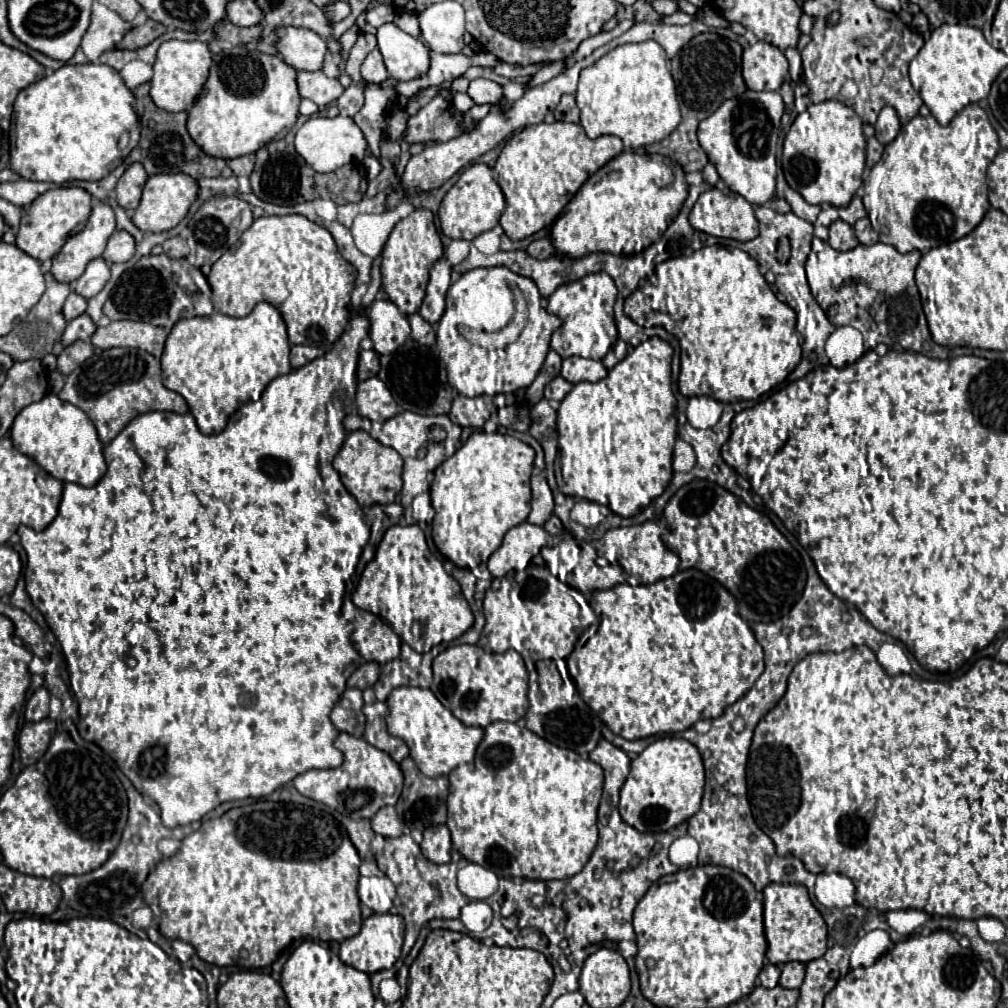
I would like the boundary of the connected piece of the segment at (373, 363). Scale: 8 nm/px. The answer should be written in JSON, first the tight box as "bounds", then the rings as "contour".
{"bounds":[357,350,379,382],"contour":[[[361,350],[359,366],[357,366],[359,382],[367,380],[369,376],[375,376],[377,372],[379,372],[379,354],[375,350]]]}

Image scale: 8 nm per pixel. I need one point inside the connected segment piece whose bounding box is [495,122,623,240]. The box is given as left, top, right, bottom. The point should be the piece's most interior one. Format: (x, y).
(541, 168)

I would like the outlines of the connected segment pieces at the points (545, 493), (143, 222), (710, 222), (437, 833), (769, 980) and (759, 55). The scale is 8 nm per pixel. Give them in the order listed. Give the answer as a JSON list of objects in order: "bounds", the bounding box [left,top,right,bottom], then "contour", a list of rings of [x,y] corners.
[{"bounds":[527,472,553,526],"contour":[[[541,472],[531,476],[531,494],[531,514],[529,514],[527,522],[543,526],[549,520],[549,516],[553,514],[553,494]]]},{"bounds":[133,174,199,232],"contour":[[[157,174],[157,176],[151,176],[143,188],[143,198],[141,198],[141,204],[137,206],[135,214],[133,214],[133,222],[139,230],[143,232],[163,232],[163,230],[171,230],[175,228],[183,218],[185,214],[189,212],[191,204],[195,202],[197,198],[197,190],[199,190],[199,184],[193,176],[189,174]]]},{"bounds":[689,188,759,242],"contour":[[[711,188],[703,192],[689,214],[689,222],[695,230],[701,230],[705,234],[719,236],[719,238],[733,238],[741,242],[753,240],[759,234],[759,224],[753,214],[753,206],[741,194],[735,194],[729,188],[723,188],[723,190]]]},{"bounds":[421,824,451,864],"contour":[[[445,824],[427,828],[423,832],[423,836],[425,838],[421,842],[421,850],[427,860],[431,860],[435,864],[451,862],[451,836],[449,836],[449,828]]]},{"bounds":[759,964,781,988],"contour":[[[765,964],[763,970],[759,972],[759,982],[765,988],[775,988],[779,984],[779,976],[781,976],[781,966]]]},{"bounds":[743,42,787,90],"contour":[[[755,42],[743,50],[743,78],[749,90],[779,90],[787,78],[785,54],[767,42]]]}]

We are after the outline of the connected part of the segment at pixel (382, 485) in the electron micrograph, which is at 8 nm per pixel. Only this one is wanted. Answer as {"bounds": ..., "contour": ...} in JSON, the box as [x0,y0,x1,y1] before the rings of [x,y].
{"bounds":[333,430,403,506],"contour":[[[355,430],[349,432],[339,454],[333,460],[333,468],[339,472],[341,482],[349,490],[349,494],[355,496],[355,500],[363,506],[371,504],[391,504],[397,500],[403,480],[401,480],[401,470],[403,470],[403,460],[393,448],[383,446],[381,442],[373,440],[365,430]]]}

